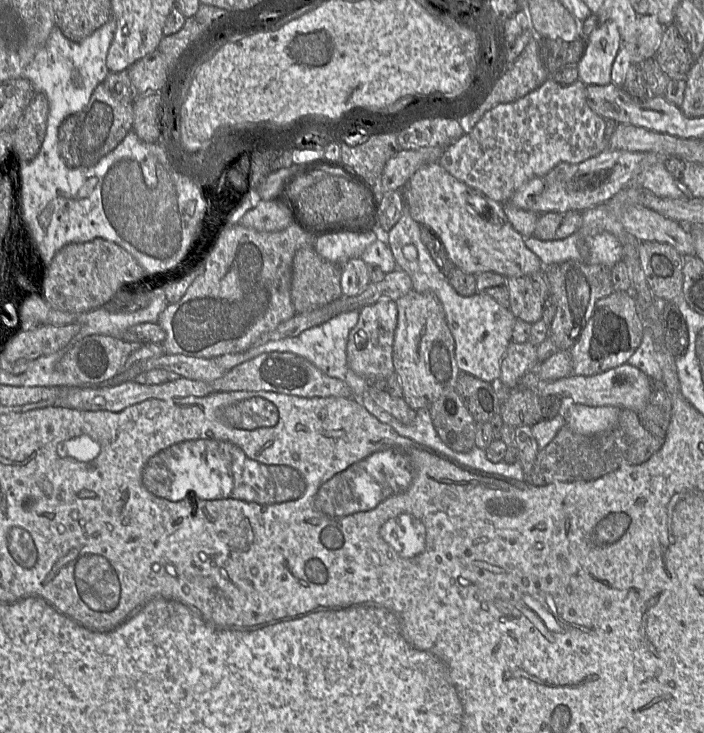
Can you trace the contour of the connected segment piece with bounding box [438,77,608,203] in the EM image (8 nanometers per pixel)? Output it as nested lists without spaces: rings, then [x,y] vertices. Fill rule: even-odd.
[[[548,78],[526,96],[499,104],[486,112],[469,133],[446,147],[438,163],[456,179],[482,191],[489,198],[499,203],[509,201],[526,182],[548,173],[559,163],[579,164],[607,149],[606,120],[587,105],[586,87],[580,80],[571,85],[561,85]]]

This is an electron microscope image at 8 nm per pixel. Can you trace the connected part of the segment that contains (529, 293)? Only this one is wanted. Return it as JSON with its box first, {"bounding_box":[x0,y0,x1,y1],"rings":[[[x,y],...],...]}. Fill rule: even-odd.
{"bounding_box":[507,276,543,324],"rings":[[[527,276],[507,278],[510,311],[517,318],[530,324],[542,319],[543,306],[538,292]]]}

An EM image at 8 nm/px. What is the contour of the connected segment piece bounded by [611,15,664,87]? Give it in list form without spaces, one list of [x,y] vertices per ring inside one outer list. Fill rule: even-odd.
[[[654,15],[638,18],[636,44],[622,44],[611,69],[611,83],[622,87],[630,66],[654,58],[662,42],[664,26]]]

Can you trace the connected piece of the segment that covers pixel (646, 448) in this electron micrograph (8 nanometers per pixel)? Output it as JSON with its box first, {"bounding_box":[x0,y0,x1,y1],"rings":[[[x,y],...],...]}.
{"bounding_box":[527,410,664,486],"rings":[[[621,410],[618,423],[610,430],[595,435],[583,435],[562,427],[550,443],[539,449],[527,483],[544,486],[556,482],[592,481],[623,466],[638,465],[657,452],[664,439],[647,431],[640,423],[638,413]]]}

